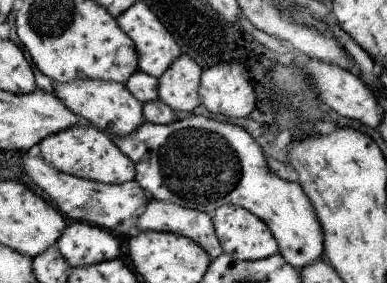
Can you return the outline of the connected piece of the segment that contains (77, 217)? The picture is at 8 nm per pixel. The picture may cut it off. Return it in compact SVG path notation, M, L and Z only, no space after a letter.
M37 148L22 152L20 158L24 160L24 164L22 164L23 172L31 178L38 188L41 188L48 196L50 196L52 205L57 208L56 210L62 212L62 214L66 214L73 222L82 222L90 224L90 226L101 227L117 237L123 235L134 236L134 234L139 231L136 226L138 217L142 214L148 202L150 202L151 196L136 180L131 180L120 185L108 185L92 180L77 178L76 176L60 172L60 170L55 170L54 166L50 166L50 164L42 158L38 153Z

